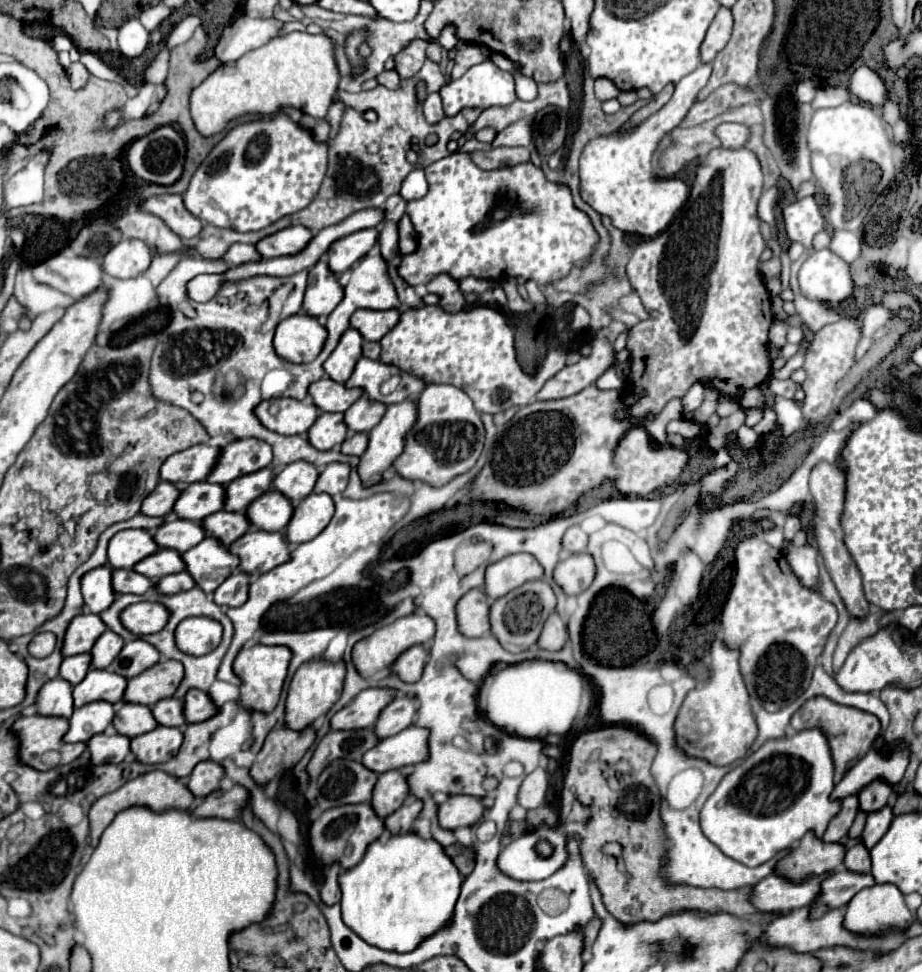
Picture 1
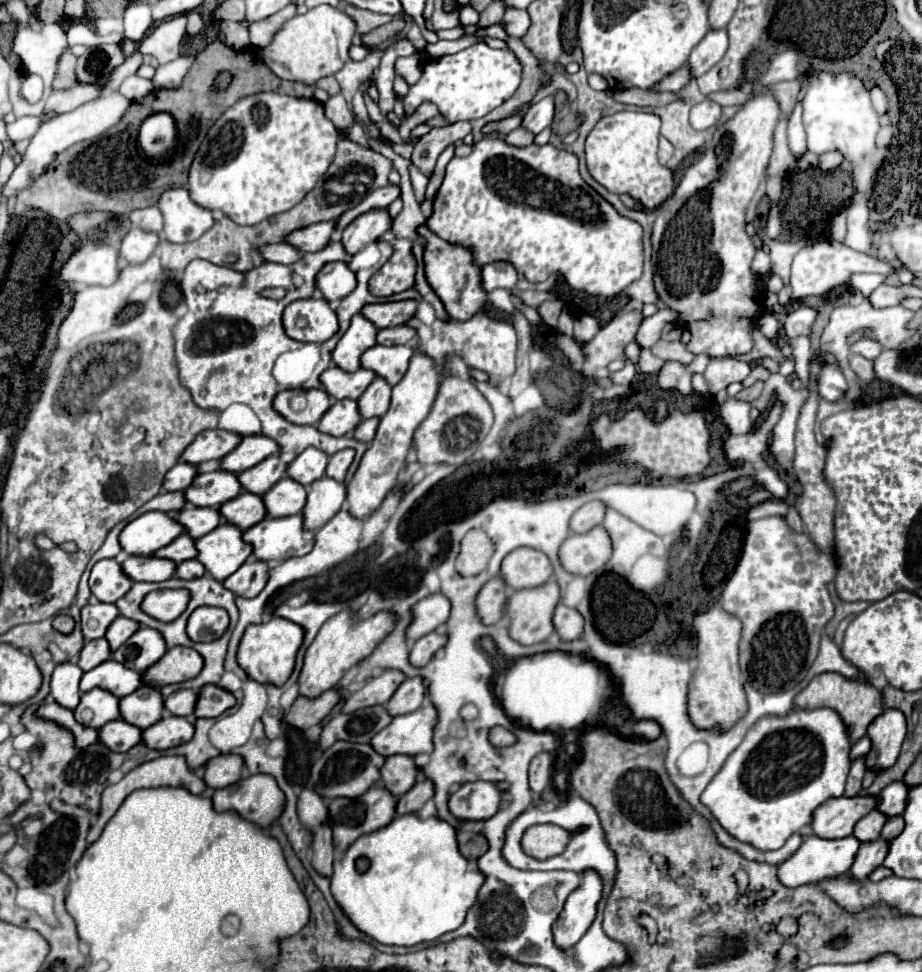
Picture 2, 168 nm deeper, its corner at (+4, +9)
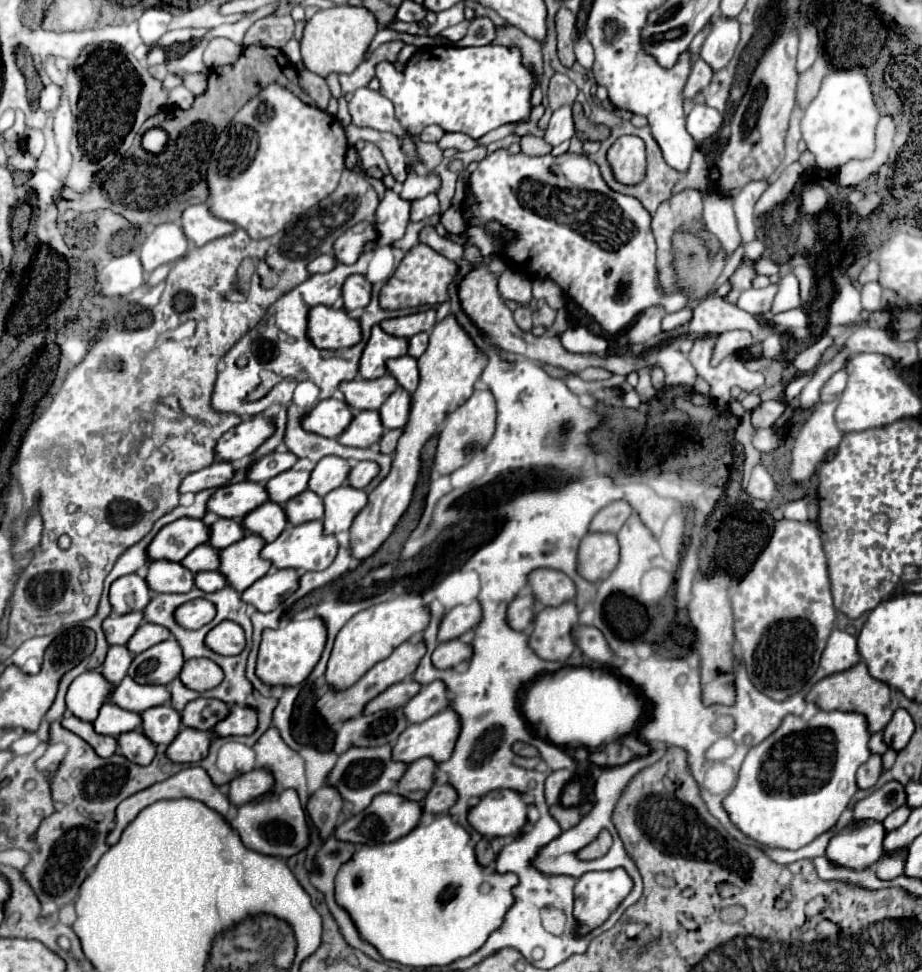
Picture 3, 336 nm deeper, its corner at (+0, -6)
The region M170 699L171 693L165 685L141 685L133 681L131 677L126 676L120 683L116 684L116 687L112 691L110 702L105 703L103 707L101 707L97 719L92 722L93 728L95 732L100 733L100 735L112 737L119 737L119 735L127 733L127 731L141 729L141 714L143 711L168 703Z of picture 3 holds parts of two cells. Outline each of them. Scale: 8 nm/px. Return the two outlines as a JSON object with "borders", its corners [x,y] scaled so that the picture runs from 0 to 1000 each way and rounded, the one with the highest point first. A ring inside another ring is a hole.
{"borders":[[[[137,695],[121,711],[119,722],[137,731],[154,735],[164,727],[184,722],[185,713],[179,705],[153,705]]],[[[117,722],[110,727],[105,740],[100,744],[103,753],[108,756],[129,758],[138,752],[153,750],[154,738],[151,734],[137,731],[124,722]]]]}

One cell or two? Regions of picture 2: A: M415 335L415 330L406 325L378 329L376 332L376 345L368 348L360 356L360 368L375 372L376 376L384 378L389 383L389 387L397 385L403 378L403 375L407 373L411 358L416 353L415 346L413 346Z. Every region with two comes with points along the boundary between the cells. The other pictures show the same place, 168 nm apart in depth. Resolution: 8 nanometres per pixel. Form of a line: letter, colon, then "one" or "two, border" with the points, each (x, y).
A: two, border (412, 344), (394, 344), (376, 345)

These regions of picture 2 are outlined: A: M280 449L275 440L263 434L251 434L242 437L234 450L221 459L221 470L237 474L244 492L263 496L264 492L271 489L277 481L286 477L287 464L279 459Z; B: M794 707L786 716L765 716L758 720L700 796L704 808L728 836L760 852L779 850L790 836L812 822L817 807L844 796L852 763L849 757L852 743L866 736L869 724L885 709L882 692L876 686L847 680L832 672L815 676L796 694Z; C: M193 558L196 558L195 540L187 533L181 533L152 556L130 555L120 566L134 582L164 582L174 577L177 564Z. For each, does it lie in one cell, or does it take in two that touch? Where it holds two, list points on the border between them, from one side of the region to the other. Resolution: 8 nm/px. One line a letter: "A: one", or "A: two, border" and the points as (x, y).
A: two, border (277, 453), (271, 453), (237, 475)
B: two, border (795, 708), (834, 709), (852, 742)
C: two, border (151, 556), (170, 559), (176, 564)

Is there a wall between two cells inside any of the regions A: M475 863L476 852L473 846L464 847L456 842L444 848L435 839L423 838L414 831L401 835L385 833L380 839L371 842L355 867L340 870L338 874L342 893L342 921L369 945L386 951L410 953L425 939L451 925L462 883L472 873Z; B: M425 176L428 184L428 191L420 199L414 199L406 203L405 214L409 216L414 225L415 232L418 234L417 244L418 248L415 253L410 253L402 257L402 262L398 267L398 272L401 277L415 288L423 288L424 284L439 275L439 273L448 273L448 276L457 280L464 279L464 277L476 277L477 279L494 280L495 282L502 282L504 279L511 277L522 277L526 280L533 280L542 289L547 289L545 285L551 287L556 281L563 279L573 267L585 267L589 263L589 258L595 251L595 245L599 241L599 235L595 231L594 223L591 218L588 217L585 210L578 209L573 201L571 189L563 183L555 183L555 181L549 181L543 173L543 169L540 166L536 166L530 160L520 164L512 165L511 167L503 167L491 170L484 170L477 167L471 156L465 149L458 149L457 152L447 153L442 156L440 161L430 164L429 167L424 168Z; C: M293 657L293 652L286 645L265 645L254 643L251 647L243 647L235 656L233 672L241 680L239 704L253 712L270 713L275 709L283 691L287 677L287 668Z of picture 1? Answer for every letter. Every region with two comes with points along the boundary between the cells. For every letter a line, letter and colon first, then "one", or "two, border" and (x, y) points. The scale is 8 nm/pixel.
A: two, border (445, 848), (444, 852), (464, 877)
B: one
C: one

